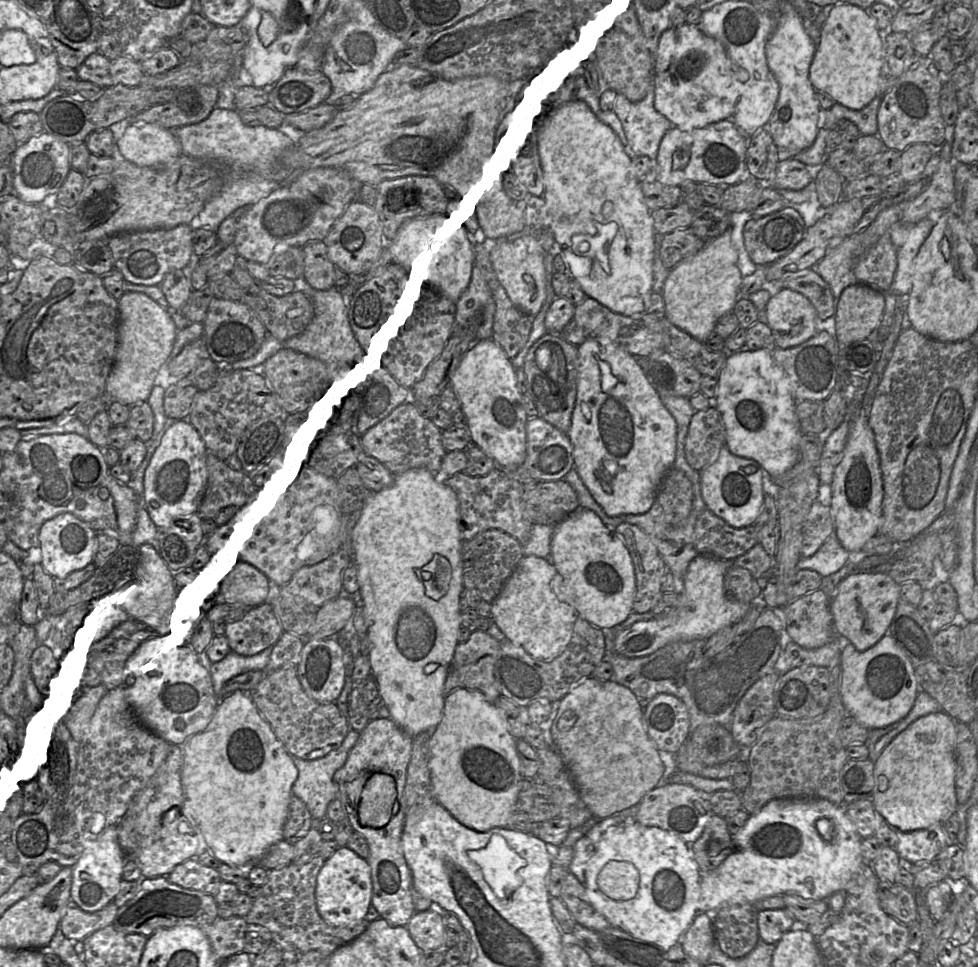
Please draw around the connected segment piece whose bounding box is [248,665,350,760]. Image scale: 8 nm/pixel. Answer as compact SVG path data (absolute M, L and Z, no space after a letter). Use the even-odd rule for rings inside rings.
M295 665L268 672L248 694L286 750L299 758L313 760L327 755L341 745L350 729L335 702L320 702L304 690Z

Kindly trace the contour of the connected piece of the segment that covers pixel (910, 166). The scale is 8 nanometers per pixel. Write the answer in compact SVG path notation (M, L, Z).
M916 143L901 152L900 169L897 173L905 183L917 178L925 169L933 154L939 154L941 146Z

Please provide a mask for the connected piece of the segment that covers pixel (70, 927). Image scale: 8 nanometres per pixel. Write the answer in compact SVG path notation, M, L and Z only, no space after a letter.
M68 901L60 918L59 928L71 940L82 940L88 934L112 925L117 915L118 906L114 901L102 909L88 912L73 901Z

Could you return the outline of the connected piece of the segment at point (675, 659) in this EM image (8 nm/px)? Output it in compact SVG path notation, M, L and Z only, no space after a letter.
M765 607L752 628L716 656L704 656L706 640L668 643L654 653L627 658L614 651L617 630L602 630L605 636L605 660L613 667L612 681L630 689L637 698L651 700L667 693L681 699L690 715L690 734L701 725L719 724L730 729L733 712L747 690L761 677L775 671L784 649L784 672L800 666L829 668L838 662L841 650L850 643L844 636L840 642L827 643L819 649L801 649L788 639L784 607Z

